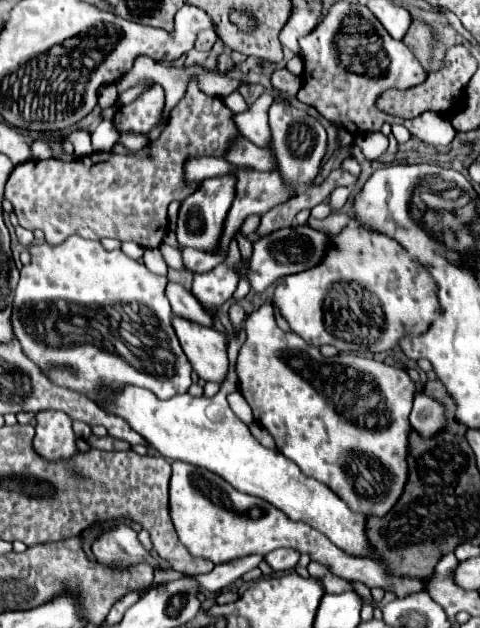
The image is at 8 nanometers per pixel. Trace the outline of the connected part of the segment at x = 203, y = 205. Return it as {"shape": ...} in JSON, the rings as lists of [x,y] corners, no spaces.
{"shape":[[[235,174],[207,178],[199,184],[199,188],[189,194],[179,208],[177,220],[177,240],[181,246],[193,246],[199,250],[215,250],[215,242],[219,242],[219,230],[223,230],[223,222],[231,202],[235,198]]]}

